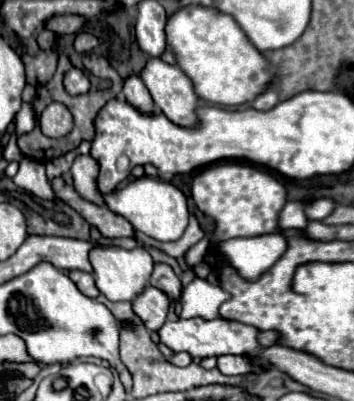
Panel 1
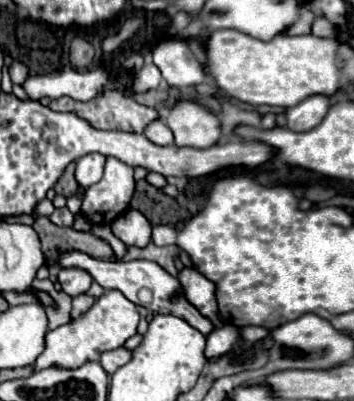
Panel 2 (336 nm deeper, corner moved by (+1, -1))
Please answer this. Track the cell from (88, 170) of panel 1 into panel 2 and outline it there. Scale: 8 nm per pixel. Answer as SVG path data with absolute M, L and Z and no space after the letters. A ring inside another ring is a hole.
M87 154L87 156L79 158L77 170L75 170L77 184L83 188L97 184L103 176L103 168L105 168L105 156L103 154Z

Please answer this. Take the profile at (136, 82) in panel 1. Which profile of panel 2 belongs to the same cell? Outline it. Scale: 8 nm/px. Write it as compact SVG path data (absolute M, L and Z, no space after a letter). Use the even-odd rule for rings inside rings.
M153 120L147 128L145 128L145 132L143 132L153 144L159 144L159 146L169 146L169 144L173 144L173 136L171 136L171 130L167 128L167 124L165 124L165 120Z

